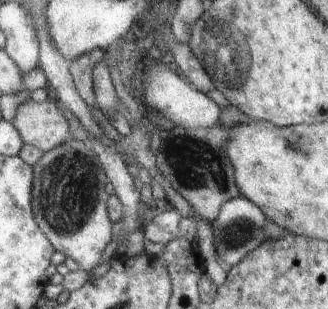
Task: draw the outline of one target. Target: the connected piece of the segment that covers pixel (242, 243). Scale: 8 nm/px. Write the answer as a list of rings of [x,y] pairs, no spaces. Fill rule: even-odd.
[[[242,195],[225,201],[219,209],[216,221],[212,222],[214,245],[219,263],[226,271],[240,263],[246,253],[252,253],[266,240],[264,225],[268,217],[264,211],[249,198]]]

